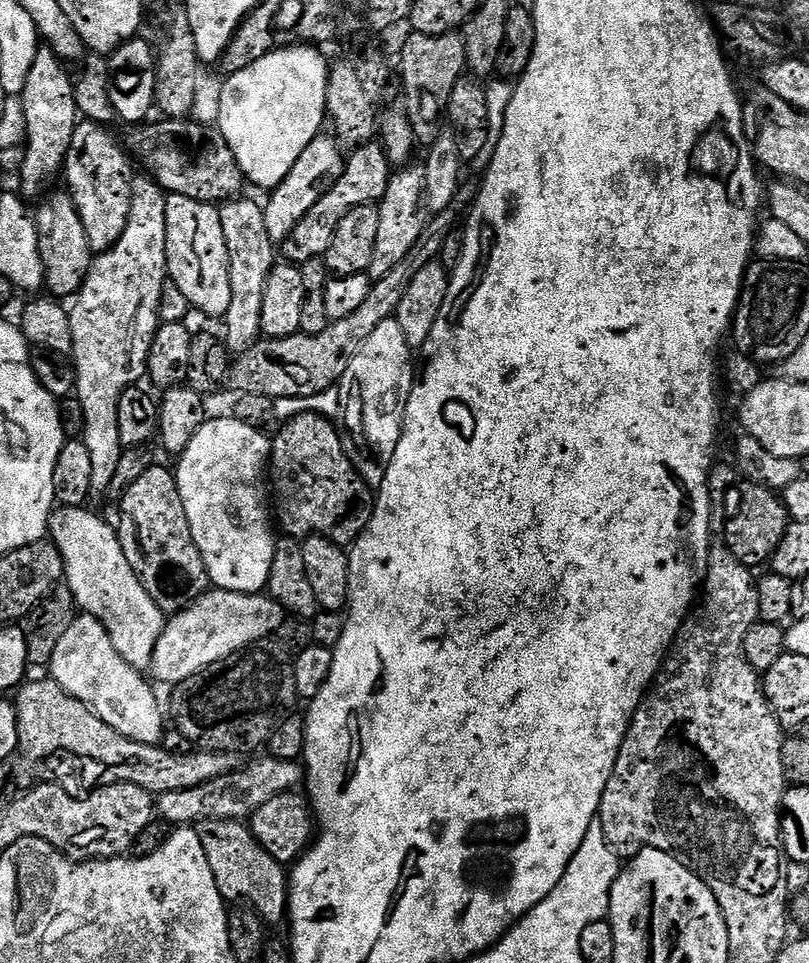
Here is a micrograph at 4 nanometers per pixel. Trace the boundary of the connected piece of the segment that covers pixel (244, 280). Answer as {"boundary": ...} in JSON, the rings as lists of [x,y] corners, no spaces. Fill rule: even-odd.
{"boundary":[[[245,198],[225,200],[219,205],[222,218],[222,234],[228,247],[228,269],[230,270],[230,310],[222,317],[222,324],[228,327],[226,343],[228,351],[239,354],[246,351],[261,339],[260,323],[264,299],[268,289],[268,276],[272,273],[278,260],[274,241],[266,234],[264,209],[258,203]]]}

